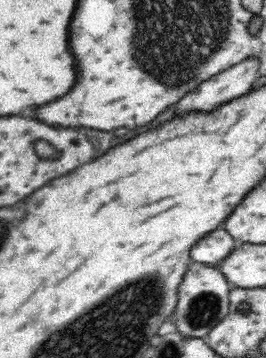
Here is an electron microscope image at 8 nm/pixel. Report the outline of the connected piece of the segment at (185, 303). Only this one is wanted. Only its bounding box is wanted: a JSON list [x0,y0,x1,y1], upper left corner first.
[169,262,231,338]

